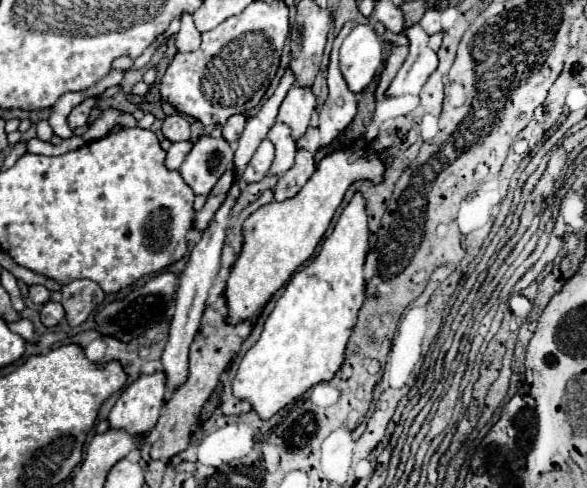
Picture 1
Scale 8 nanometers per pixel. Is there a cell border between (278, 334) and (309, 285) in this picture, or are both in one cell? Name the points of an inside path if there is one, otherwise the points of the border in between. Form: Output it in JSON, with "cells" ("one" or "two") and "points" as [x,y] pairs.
{"cells":"one","points":[[294,312]]}

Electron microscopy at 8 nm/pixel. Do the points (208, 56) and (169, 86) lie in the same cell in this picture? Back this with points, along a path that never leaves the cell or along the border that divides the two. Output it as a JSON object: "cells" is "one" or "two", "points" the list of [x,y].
{"cells":"one","points":[[200,68]]}

